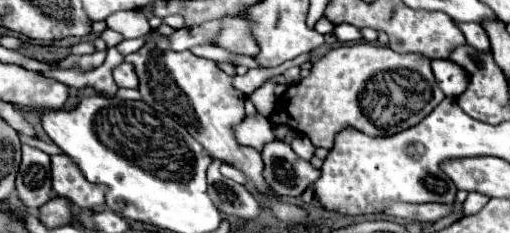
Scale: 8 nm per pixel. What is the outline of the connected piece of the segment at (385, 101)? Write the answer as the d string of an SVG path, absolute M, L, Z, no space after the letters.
M370 43L340 45L320 57L306 79L290 85L268 117L254 113L234 125L234 137L238 143L262 151L266 143L276 141L274 127L288 125L292 131L306 135L314 147L330 151L334 137L346 127L376 137L394 135L420 123L444 97L432 75L430 61L422 55L402 55L390 47Z

